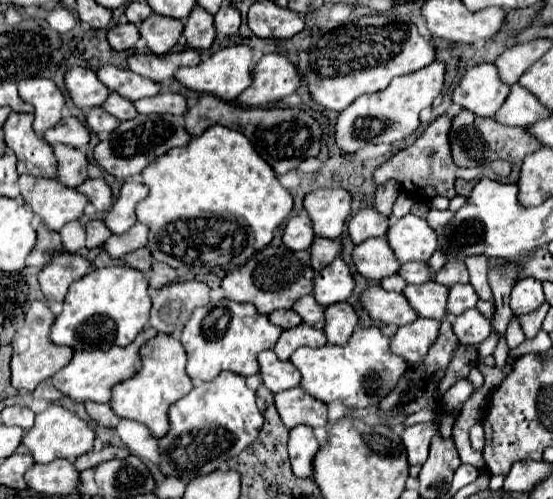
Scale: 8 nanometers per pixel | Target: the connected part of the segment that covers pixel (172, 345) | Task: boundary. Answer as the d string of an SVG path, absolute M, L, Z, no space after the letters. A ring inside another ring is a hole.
M159 332L157 336L147 340L139 350L139 358L141 368L135 372L133 378L127 378L113 386L109 404L119 418L137 420L145 424L155 438L159 438L169 432L169 418L167 418L169 406L179 398L183 398L185 394L189 394L193 382L185 374L185 360L187 360L185 350L181 348L181 342L171 334Z

